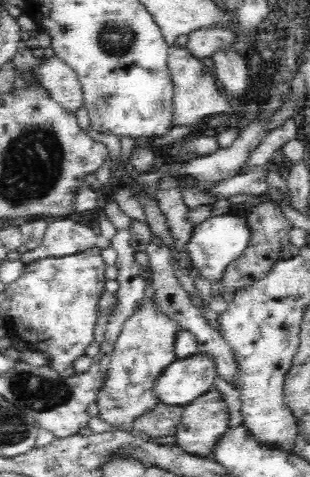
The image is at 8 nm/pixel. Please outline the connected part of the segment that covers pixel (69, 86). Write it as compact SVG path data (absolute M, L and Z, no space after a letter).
M58 57L43 58L39 70L42 86L49 90L51 97L69 113L78 112L85 106L83 90L77 74Z

